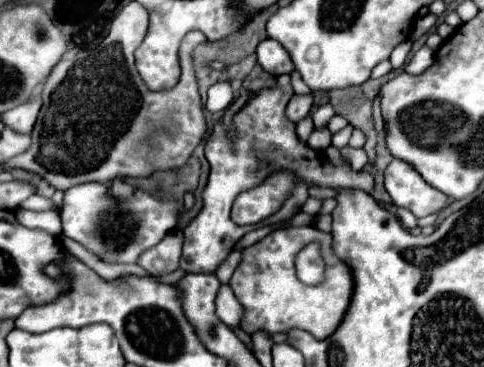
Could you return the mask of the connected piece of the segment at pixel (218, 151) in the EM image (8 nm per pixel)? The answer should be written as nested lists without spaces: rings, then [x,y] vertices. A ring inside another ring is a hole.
[[[279,75],[276,79],[277,86],[275,88],[261,90],[247,108],[243,108],[235,114],[233,122],[237,126],[237,132],[235,132],[233,144],[227,142],[221,122],[215,124],[215,128],[213,128],[213,134],[205,146],[205,156],[211,164],[211,174],[209,174],[209,186],[203,192],[203,210],[183,230],[185,242],[183,242],[183,254],[179,260],[179,268],[185,272],[215,274],[217,266],[227,260],[233,246],[247,232],[257,230],[267,224],[287,220],[295,212],[299,212],[301,204],[309,196],[311,186],[315,186],[315,188],[347,186],[347,188],[357,188],[357,190],[365,190],[365,192],[373,190],[373,178],[367,172],[353,172],[351,166],[337,166],[335,168],[335,166],[331,166],[331,162],[325,158],[323,152],[317,152],[297,140],[295,124],[291,124],[291,120],[287,120],[285,115],[287,102],[293,96],[290,75]],[[275,170],[289,170],[291,174],[295,174],[297,182],[295,182],[295,188],[291,190],[289,198],[283,202],[283,206],[275,214],[267,216],[259,224],[237,226],[229,216],[231,204],[235,202],[235,198],[241,192],[263,184],[265,178]],[[333,174],[337,174],[337,178],[333,178]],[[301,190],[307,190],[307,192],[301,192]]]

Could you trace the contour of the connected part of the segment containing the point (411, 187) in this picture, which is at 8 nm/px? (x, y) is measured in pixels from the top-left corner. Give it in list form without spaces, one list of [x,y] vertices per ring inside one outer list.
[[[391,160],[387,166],[385,190],[395,206],[411,210],[417,218],[439,212],[447,204],[443,192],[429,186],[409,164],[403,164],[403,160]]]

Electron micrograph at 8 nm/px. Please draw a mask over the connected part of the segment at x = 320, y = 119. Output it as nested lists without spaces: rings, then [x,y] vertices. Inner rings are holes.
[[[331,104],[319,106],[319,108],[313,112],[313,124],[315,124],[315,130],[325,128],[325,124],[331,120],[331,116],[335,116],[335,110],[333,110]]]

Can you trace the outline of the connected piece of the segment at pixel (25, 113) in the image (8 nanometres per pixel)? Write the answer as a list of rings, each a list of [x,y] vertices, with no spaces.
[[[35,98],[35,100],[31,100],[31,104],[21,104],[19,108],[13,108],[9,112],[5,112],[1,116],[1,120],[7,128],[11,128],[15,132],[31,134],[33,124],[35,124],[37,114],[39,114],[39,104],[41,104],[41,100]]]

